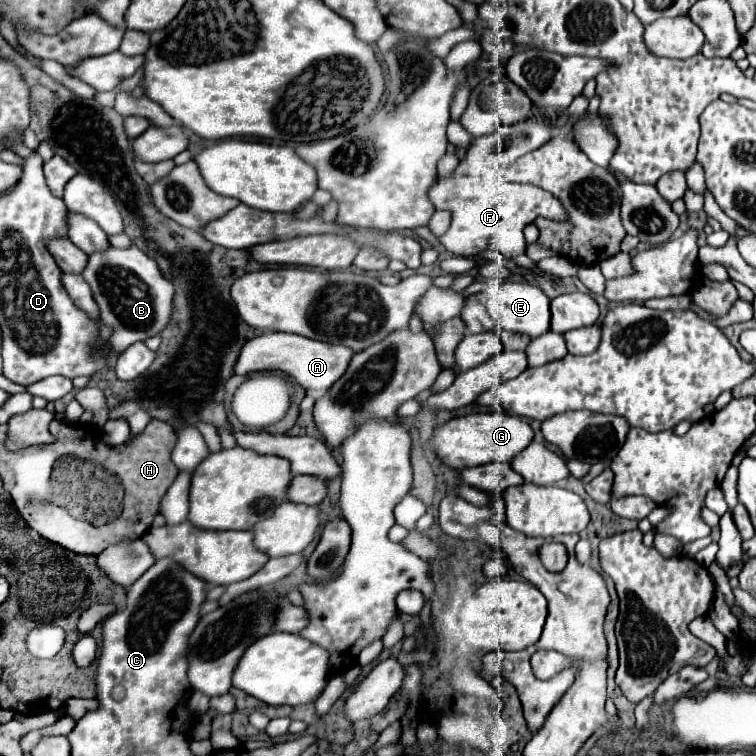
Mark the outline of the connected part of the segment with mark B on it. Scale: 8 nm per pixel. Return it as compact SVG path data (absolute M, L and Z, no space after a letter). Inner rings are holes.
M110 244L108 250L88 256L82 276L92 288L102 320L114 328L114 334L108 342L112 352L122 352L134 344L134 340L146 340L154 334L160 334L170 322L174 298L172 282L160 274L156 262L152 262L152 258L148 258L138 246L130 244L128 248L116 248Z

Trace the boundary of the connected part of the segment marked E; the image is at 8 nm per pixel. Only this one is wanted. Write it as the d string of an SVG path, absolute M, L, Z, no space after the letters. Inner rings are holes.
M490 280L488 282L488 296L490 296L490 302L488 302L488 312L494 320L498 320L498 326L502 330L508 330L508 332L520 332L520 334L526 334L526 336L532 336L532 338L538 338L542 334L546 334L550 330L550 298L534 284L528 284L528 282L508 282L508 280Z

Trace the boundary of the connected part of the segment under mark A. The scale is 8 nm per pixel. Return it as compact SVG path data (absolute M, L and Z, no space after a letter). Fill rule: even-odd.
M268 332L248 340L240 352L240 358L234 366L234 374L246 376L250 372L264 372L264 370L278 370L292 376L302 388L306 390L328 390L336 380L340 380L352 360L354 350L348 350L340 344L328 344L310 340L298 334L284 334L284 332Z

